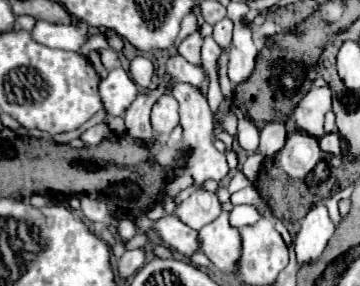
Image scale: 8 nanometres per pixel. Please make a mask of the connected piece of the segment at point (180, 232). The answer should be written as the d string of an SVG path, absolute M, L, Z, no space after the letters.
M174 214L164 216L164 218L160 218L160 220L154 220L154 222L152 222L152 220L146 220L146 222L144 222L144 228L156 230L170 248L178 250L180 254L184 254L184 256L188 256L188 258L190 258L194 252L200 250L198 230L186 226L186 224L184 224L178 216L174 216Z

